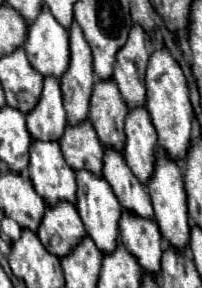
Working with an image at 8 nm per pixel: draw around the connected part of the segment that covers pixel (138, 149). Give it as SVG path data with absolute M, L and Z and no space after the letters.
M145 106L131 108L125 116L125 160L133 174L147 182L153 164L155 164L155 148L157 148L157 132L153 128L151 116Z

